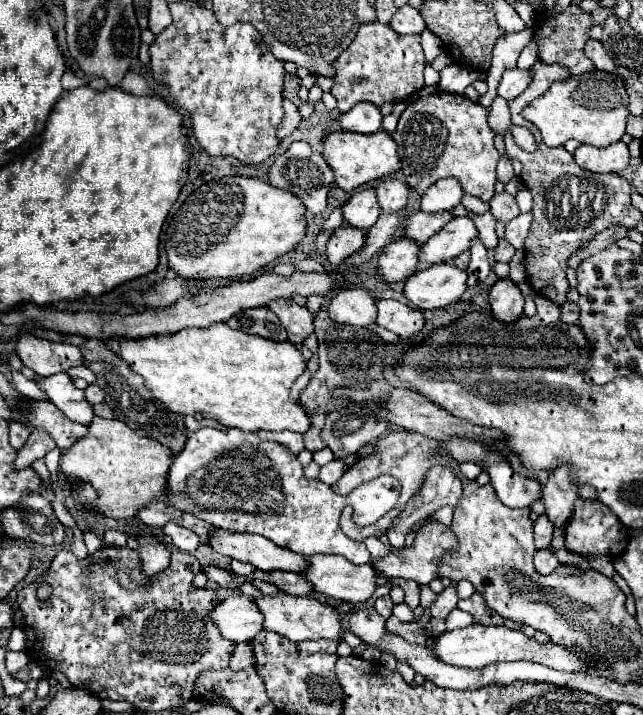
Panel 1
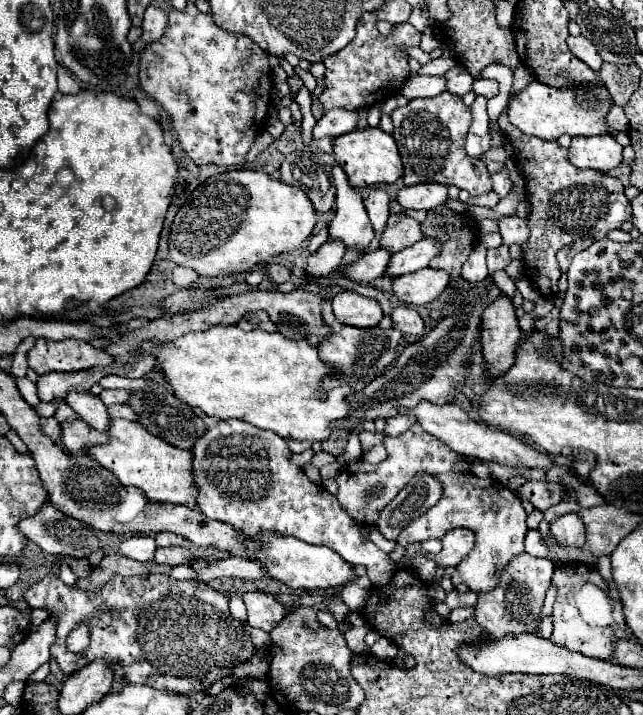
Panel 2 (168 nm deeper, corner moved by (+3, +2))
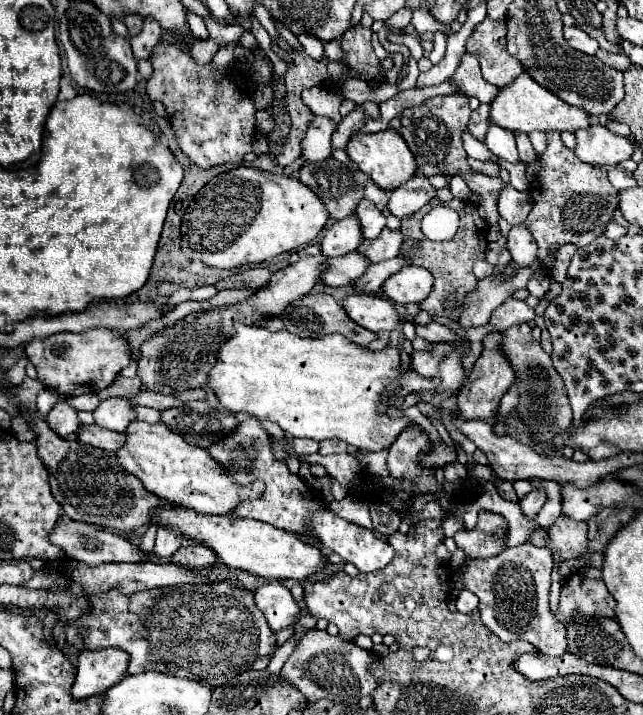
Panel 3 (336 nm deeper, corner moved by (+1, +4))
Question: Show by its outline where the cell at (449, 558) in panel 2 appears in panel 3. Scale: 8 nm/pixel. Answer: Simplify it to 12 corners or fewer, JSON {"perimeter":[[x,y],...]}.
{"perimeter":[[481,510],[474,531],[454,539],[468,557],[506,549],[508,521]]}

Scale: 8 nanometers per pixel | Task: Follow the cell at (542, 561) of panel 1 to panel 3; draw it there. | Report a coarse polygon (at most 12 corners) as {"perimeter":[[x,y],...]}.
{"perimeter":[[546,547],[468,561],[464,587],[502,641],[566,651]]}

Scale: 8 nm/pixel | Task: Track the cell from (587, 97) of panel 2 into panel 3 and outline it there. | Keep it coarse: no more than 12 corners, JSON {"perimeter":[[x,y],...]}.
{"perimeter":[[522,73],[498,89],[490,121],[512,133],[574,133],[580,107]]}

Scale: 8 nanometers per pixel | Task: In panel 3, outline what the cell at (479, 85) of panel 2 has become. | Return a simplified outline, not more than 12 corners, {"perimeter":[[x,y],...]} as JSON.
{"perimeter":[[462,55],[450,83],[458,93],[490,103],[498,87],[486,83],[478,57]]}

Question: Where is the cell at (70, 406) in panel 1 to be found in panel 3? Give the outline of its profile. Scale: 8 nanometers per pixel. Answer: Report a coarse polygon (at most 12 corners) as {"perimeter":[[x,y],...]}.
{"perimeter":[[106,399],[94,411],[100,427],[124,433],[136,419],[126,399]]}

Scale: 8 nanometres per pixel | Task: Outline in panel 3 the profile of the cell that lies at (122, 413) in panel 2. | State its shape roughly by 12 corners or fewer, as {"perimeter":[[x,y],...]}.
{"perimeter":[[136,407],[138,419],[158,423],[160,411],[152,407]]}

